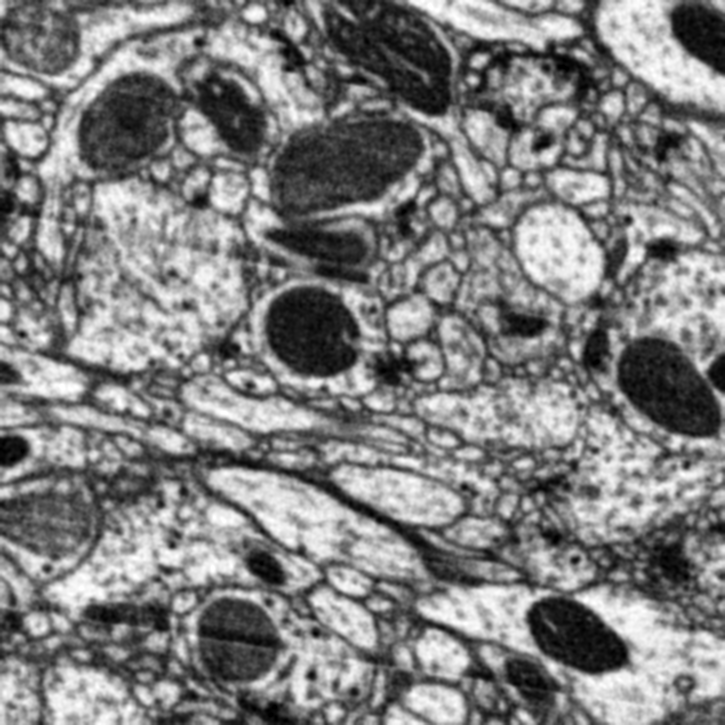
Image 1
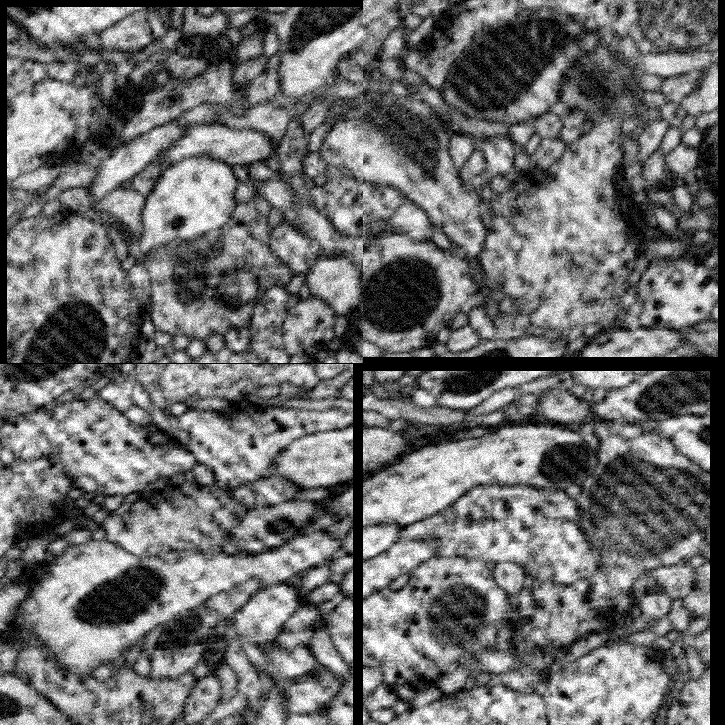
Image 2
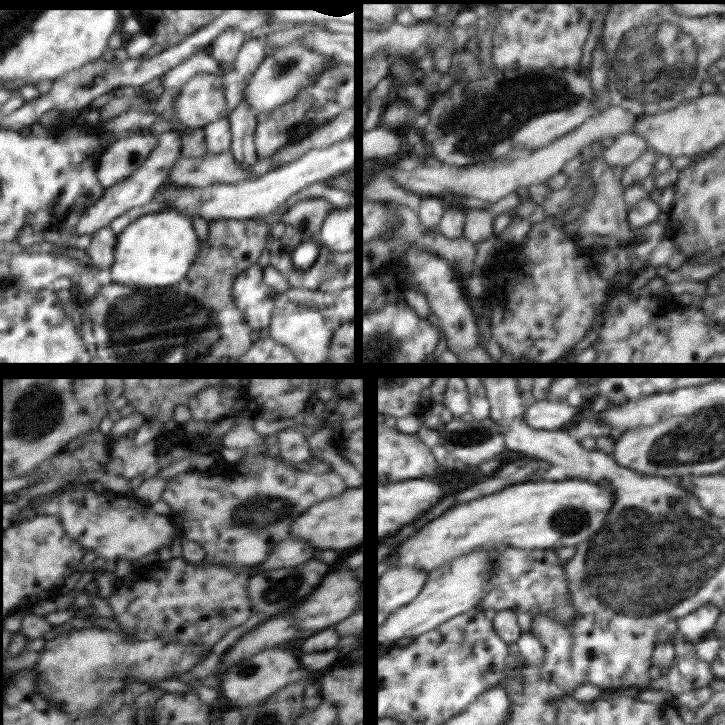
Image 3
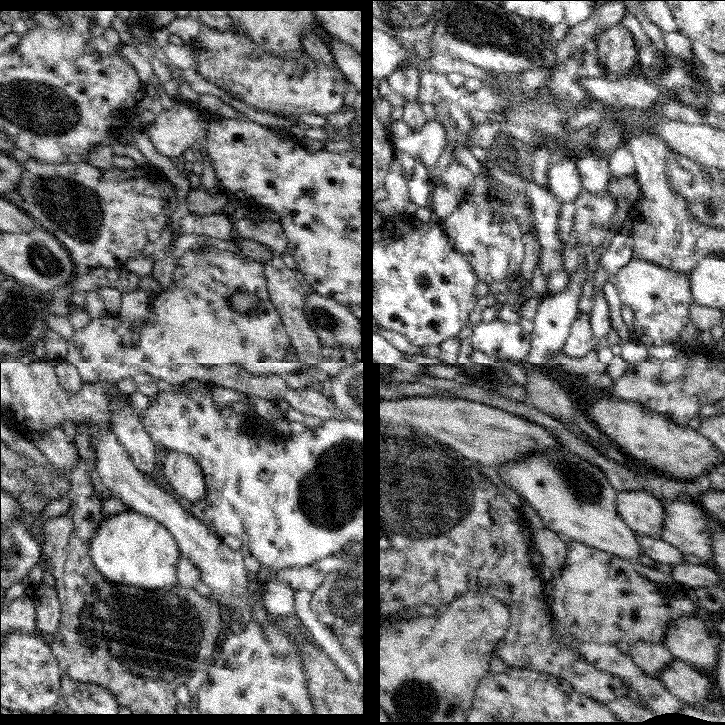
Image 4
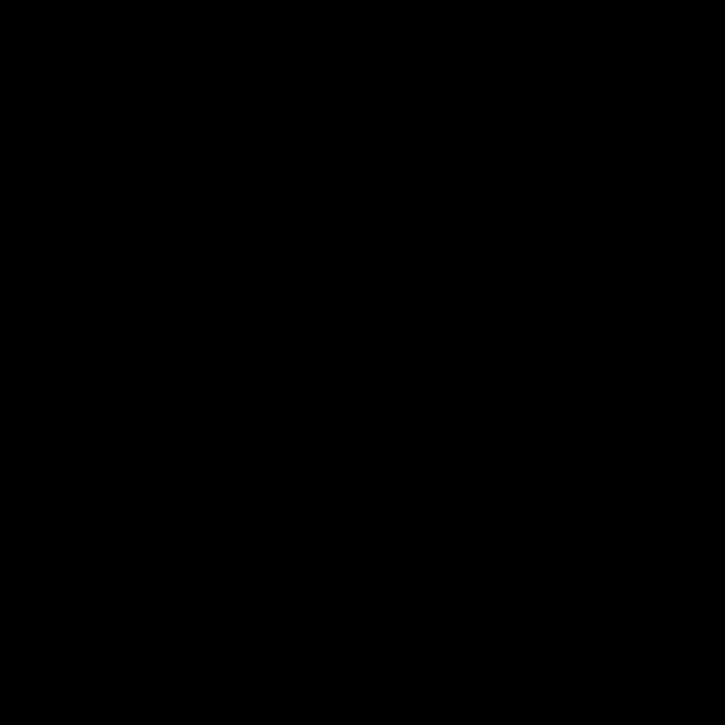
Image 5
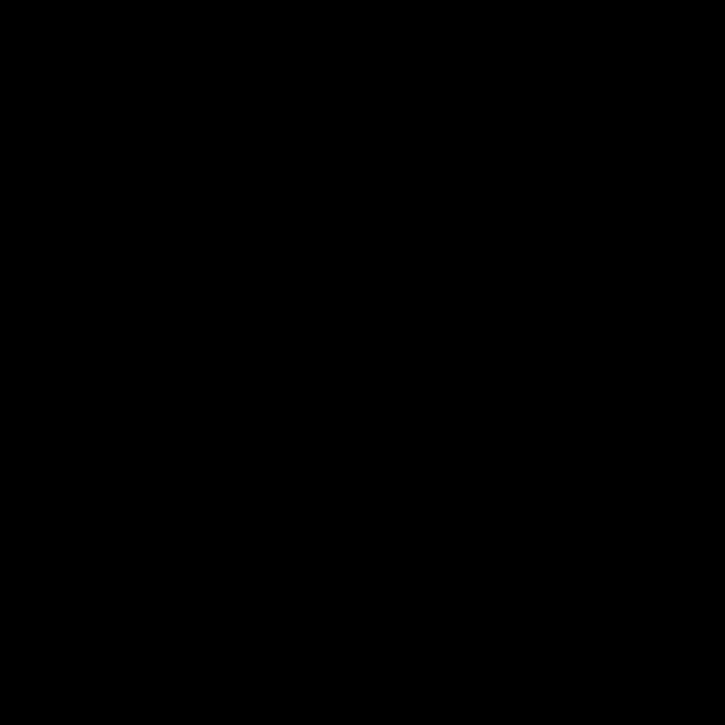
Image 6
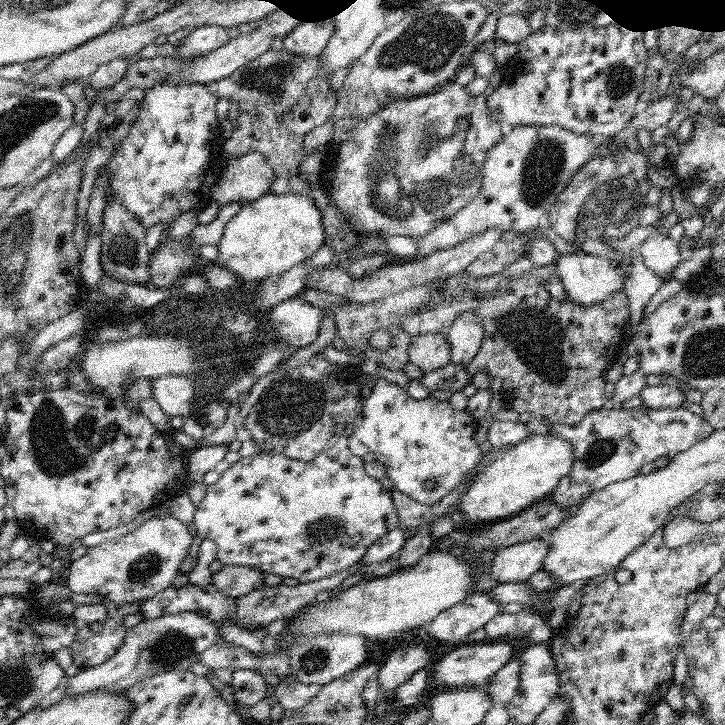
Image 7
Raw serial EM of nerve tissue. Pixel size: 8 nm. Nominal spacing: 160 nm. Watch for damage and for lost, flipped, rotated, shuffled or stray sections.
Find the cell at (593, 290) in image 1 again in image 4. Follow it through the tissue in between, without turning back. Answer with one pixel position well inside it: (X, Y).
(129, 549)

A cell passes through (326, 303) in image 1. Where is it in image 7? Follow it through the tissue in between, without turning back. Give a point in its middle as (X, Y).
(466, 335)

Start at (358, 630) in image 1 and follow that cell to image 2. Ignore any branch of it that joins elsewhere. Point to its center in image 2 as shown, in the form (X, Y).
(400, 558)

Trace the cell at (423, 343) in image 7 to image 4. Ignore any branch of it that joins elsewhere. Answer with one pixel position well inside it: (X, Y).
(714, 282)

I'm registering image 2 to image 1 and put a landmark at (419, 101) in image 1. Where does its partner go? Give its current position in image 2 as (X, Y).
(316, 71)

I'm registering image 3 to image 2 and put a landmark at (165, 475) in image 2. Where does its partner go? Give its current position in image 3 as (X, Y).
(151, 548)

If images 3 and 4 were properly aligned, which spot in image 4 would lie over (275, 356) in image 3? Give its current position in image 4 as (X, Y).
(25, 658)

